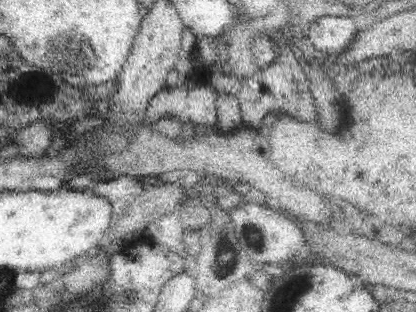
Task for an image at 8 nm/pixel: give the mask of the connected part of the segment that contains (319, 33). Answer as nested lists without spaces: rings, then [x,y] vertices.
[[[319,17],[309,25],[309,41],[317,51],[329,55],[343,51],[355,32],[355,21],[351,17]]]

